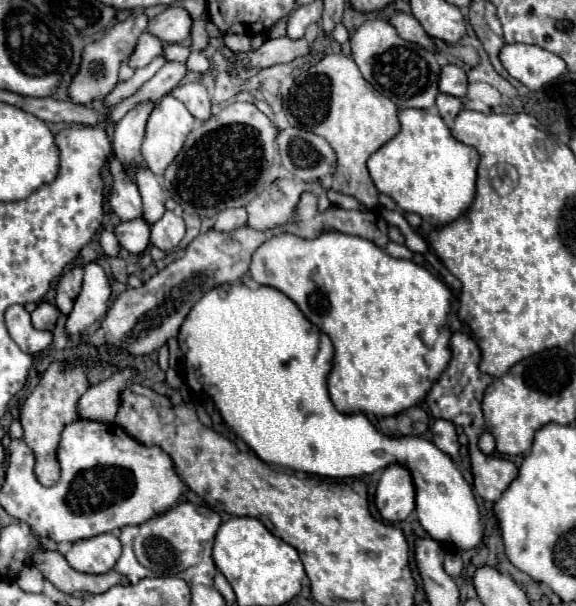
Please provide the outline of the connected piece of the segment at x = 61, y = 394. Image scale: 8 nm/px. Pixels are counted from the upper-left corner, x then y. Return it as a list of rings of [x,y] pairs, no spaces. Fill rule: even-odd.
[[[78,358],[72,371],[64,371],[62,363],[52,363],[20,409],[20,423],[24,429],[22,439],[36,453],[36,477],[46,487],[54,485],[60,477],[60,467],[56,461],[56,445],[60,441],[64,425],[76,419],[76,403],[82,397],[82,393],[86,393],[86,389],[88,379],[86,379],[85,360]]]

